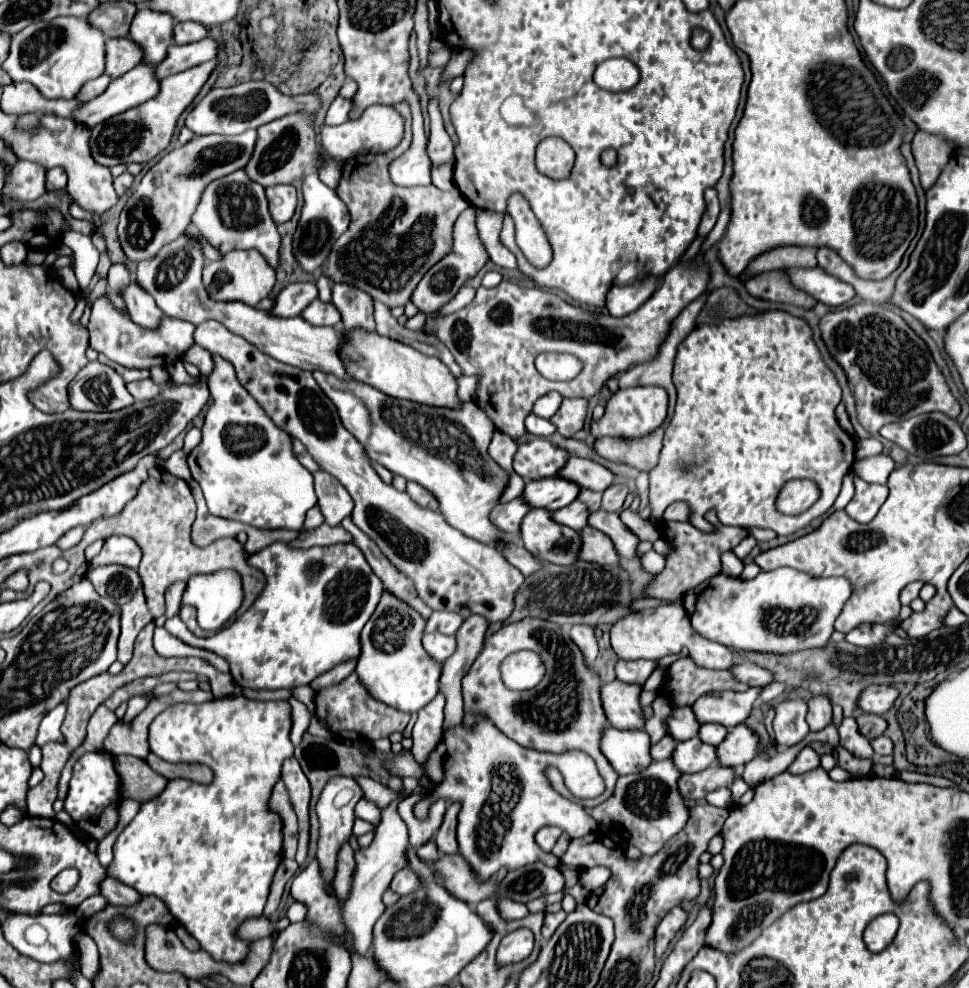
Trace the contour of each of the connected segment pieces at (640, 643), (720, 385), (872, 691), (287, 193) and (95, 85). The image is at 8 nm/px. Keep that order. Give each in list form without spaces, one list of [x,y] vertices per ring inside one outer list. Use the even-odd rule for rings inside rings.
[[[663,604],[657,608],[633,612],[633,616],[625,616],[625,620],[617,620],[617,624],[611,626],[609,634],[611,634],[611,648],[621,660],[635,660],[635,658],[657,660],[667,654],[679,654],[683,648],[687,648],[689,658],[693,658],[695,664],[701,668],[727,670],[733,666],[733,652],[717,642],[703,638],[691,626],[687,612],[679,604]]]
[[[763,312],[757,316],[741,316],[735,320],[725,320],[719,326],[699,326],[695,328],[679,346],[677,350],[677,358],[675,358],[675,366],[673,366],[673,384],[677,388],[677,404],[675,404],[675,412],[673,418],[669,422],[669,426],[665,428],[665,438],[663,438],[663,448],[661,448],[661,456],[657,466],[649,472],[649,500],[651,500],[651,510],[653,510],[653,518],[657,522],[661,522],[663,512],[669,504],[673,502],[687,502],[689,504],[689,524],[693,524],[697,530],[701,532],[709,532],[709,522],[703,518],[707,510],[715,508],[719,522],[725,526],[741,526],[741,528],[749,528],[749,526],[757,526],[757,528],[769,528],[773,532],[777,532],[778,536],[785,536],[805,528],[813,518],[825,514],[839,490],[841,490],[841,480],[843,476],[851,470],[853,460],[855,460],[855,444],[851,440],[851,436],[837,424],[835,418],[835,408],[841,402],[841,388],[833,376],[833,372],[823,364],[821,354],[815,346],[815,342],[811,340],[811,328],[805,320],[801,318],[793,318],[791,314],[785,312]],[[793,478],[809,478],[815,480],[821,488],[821,498],[817,500],[817,504],[813,508],[809,508],[807,512],[799,514],[799,516],[781,516],[781,512],[777,512],[775,508],[775,498],[781,490],[781,486],[787,480]]]
[[[869,686],[859,694],[857,706],[869,714],[885,714],[895,700],[897,690],[893,686]]]
[[[271,186],[267,188],[267,200],[269,200],[269,212],[275,224],[283,224],[291,220],[297,208],[297,192],[295,186]]]
[[[107,74],[99,76],[99,78],[95,78],[95,80],[89,80],[89,82],[81,88],[81,92],[77,92],[75,98],[81,100],[81,102],[87,102],[87,100],[99,96],[101,92],[105,92],[105,88],[109,86],[109,82],[111,82],[111,78],[109,78]]]

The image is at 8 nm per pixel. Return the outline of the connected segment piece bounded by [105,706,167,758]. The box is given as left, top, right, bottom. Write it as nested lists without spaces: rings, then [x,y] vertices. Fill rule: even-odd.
[[[147,706],[131,724],[117,722],[105,740],[105,752],[109,752],[111,756],[131,754],[145,758],[149,754],[147,728],[165,708],[167,706]]]

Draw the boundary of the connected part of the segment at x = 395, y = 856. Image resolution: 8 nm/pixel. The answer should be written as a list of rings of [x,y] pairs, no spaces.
[[[395,798],[387,808],[381,808],[381,820],[379,824],[375,826],[375,838],[373,842],[367,846],[367,848],[359,848],[355,850],[355,870],[353,870],[353,880],[351,880],[351,890],[349,890],[349,896],[345,900],[339,900],[337,894],[333,892],[333,884],[331,888],[327,888],[323,876],[321,876],[321,866],[317,860],[311,860],[295,878],[293,878],[293,884],[291,884],[291,896],[305,904],[307,906],[307,922],[313,924],[313,928],[317,928],[329,942],[335,942],[335,944],[341,944],[345,946],[349,952],[357,952],[359,956],[365,956],[367,950],[371,948],[371,942],[373,942],[373,926],[377,922],[377,918],[383,914],[385,910],[385,904],[381,900],[381,894],[389,888],[389,882],[393,878],[395,872],[399,872],[401,868],[407,866],[405,862],[405,852],[409,848],[409,840],[407,840],[407,828],[405,828],[405,822],[401,820],[401,816],[397,816],[397,804],[401,802],[403,798]]]

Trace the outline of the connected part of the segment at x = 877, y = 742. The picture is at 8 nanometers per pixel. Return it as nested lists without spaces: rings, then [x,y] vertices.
[[[879,736],[879,738],[871,740],[871,746],[873,746],[875,754],[893,754],[893,742],[887,736]]]

